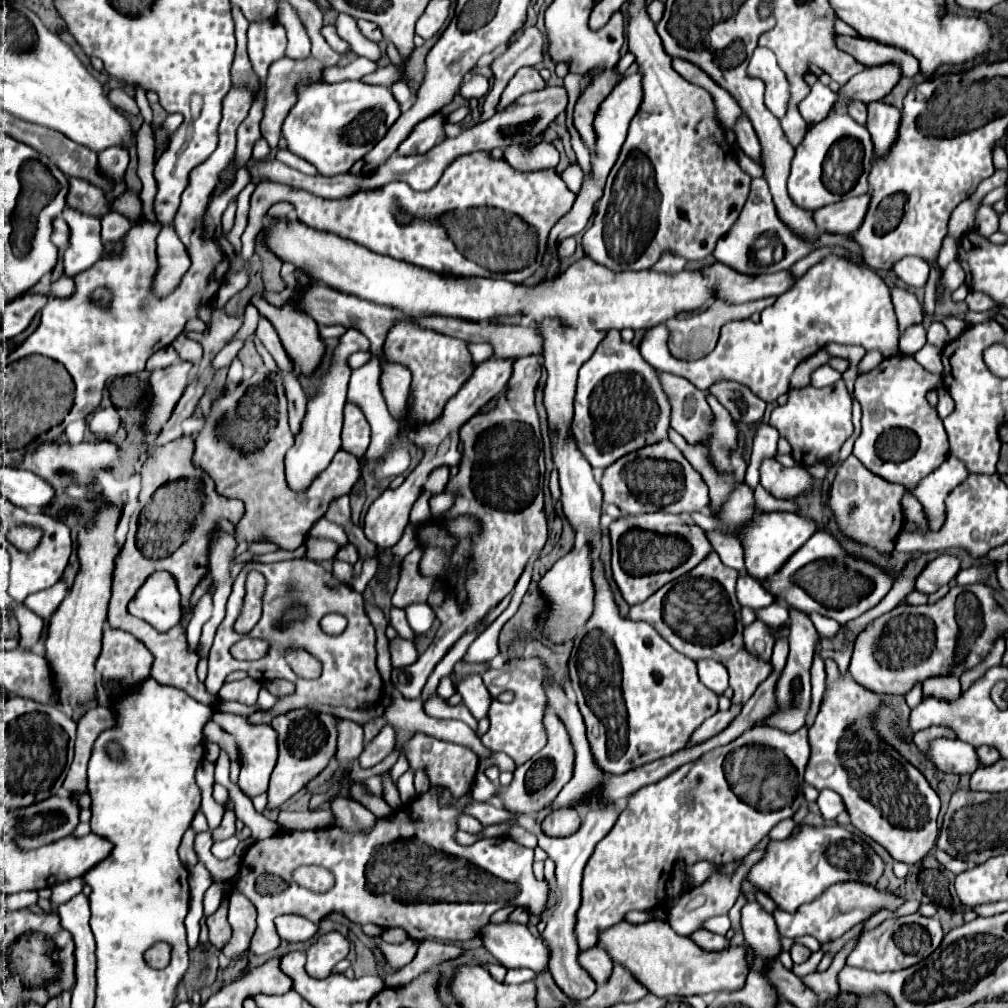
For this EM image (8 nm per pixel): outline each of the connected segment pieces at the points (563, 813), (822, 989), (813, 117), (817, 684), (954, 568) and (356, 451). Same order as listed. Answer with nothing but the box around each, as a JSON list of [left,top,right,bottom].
[[542,808,580,838],[802,934,860,996],[798,82,836,124],[805,642,826,728],[916,554,960,592],[341,402,372,458]]

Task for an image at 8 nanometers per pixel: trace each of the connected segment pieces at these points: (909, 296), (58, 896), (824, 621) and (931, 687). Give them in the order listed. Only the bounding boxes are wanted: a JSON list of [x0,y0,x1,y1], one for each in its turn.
[[892,288,924,332],[52,878,84,906],[810,614,842,638],[922,676,960,702]]

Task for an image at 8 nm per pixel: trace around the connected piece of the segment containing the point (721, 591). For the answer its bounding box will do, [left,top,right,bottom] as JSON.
[628,550,772,706]

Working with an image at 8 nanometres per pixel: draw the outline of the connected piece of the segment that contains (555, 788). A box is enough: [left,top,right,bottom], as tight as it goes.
[498,708,574,814]

